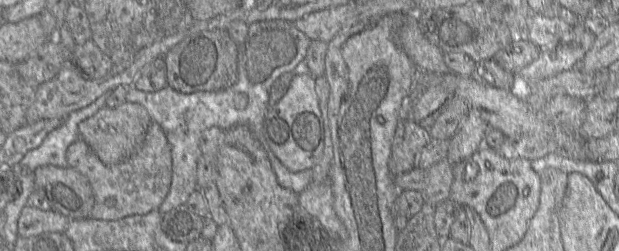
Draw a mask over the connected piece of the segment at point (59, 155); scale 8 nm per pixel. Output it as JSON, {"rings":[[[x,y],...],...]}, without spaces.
{"rings":[[[105,92],[88,106],[72,112],[57,128],[48,133],[37,148],[27,152],[18,162],[20,173],[27,174],[29,170],[34,172],[38,167],[44,165],[69,167],[66,151],[72,143],[80,139],[78,125],[105,107],[111,92]]]}

